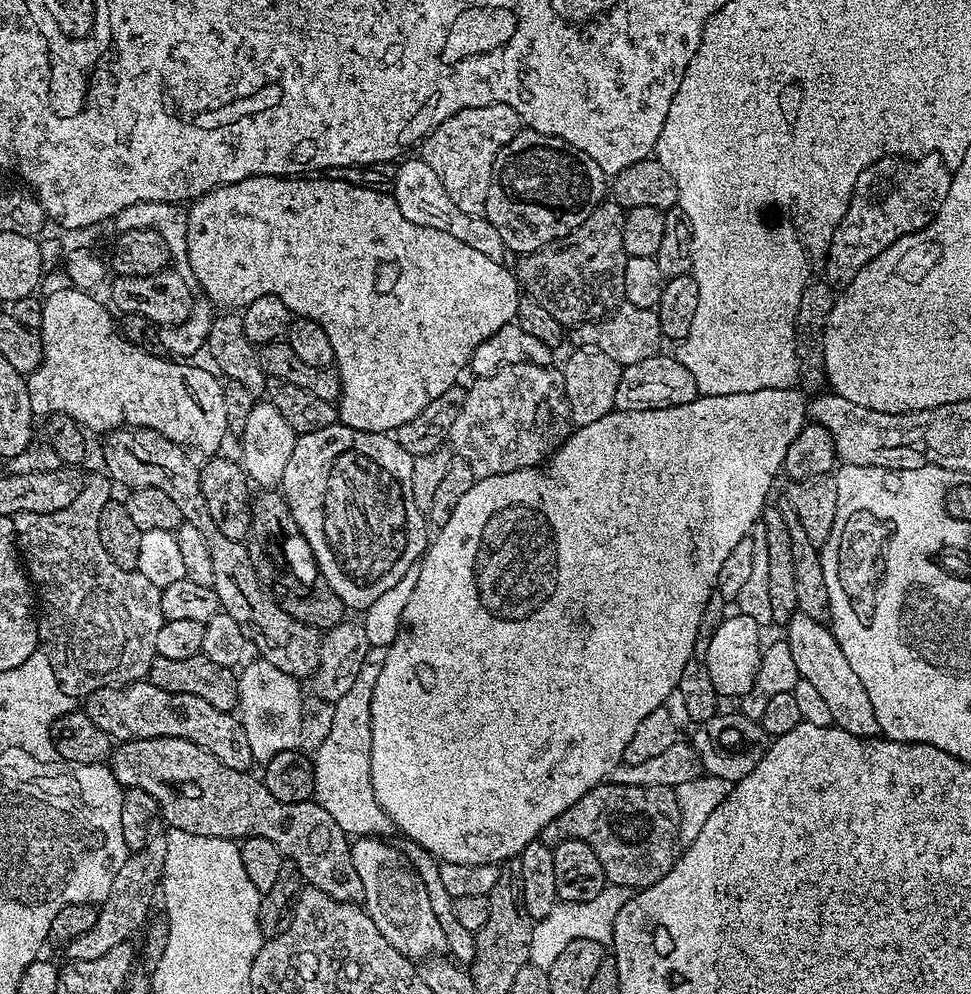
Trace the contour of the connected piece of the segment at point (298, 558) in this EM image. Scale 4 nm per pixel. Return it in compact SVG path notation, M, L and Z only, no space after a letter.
M264 490L253 499L252 525L246 537L246 547L258 578L286 614L321 630L334 628L345 619L344 603L334 590L330 590L298 522L294 522L294 514L290 514L287 500L279 491Z

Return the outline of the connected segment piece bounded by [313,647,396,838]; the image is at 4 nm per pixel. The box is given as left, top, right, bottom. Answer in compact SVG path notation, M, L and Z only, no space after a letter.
M368 647L356 681L342 698L333 701L326 734L313 755L313 801L322 806L349 836L375 835L386 838L396 830L393 820L379 806L374 795L373 779L370 778L370 703L387 653L386 647Z

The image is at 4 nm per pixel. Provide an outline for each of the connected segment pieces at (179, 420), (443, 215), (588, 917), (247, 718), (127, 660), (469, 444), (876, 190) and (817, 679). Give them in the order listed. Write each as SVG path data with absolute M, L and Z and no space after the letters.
M70 287L56 294L43 297L42 324L39 328L44 357L26 379L32 384L35 399L31 401L35 415L46 418L53 412L61 412L89 433L107 434L114 428L131 426L149 428L161 432L175 444L185 449L197 448L204 454L221 451L220 443L229 435L226 426L226 406L222 403L224 384L204 368L195 368L192 362L177 362L164 356L151 356L138 346L126 342L113 313L103 308L88 290Z
M404 158L399 161L398 167L400 169L397 170L396 176L394 172L394 179L390 184L390 194L398 202L398 210L402 210L402 218L406 218L418 226L442 230L446 234L451 234L454 238L458 238L458 242L466 242L466 246L486 254L486 258L503 261L509 255L509 251L502 242L502 234L498 234L498 230L494 230L491 222L484 216L471 216L470 214L465 214L463 210L458 210L458 206L454 206L450 194L446 194L446 186L442 186L442 178L438 178L438 174L434 174L434 170L430 170L427 162L422 158L415 158L416 160L408 159Z
M605 886L598 898L590 898L590 902L558 902L554 910L546 918L537 920L533 926L533 933L530 941L530 963L539 968L547 969L566 950L570 942L578 938L590 938L590 942L608 946L612 942L612 927L614 918L618 918L618 910L628 900L629 889Z
M263 658L249 659L239 669L240 703L238 719L250 738L253 761L267 762L274 754L299 749L300 731L304 728L304 696L300 693L301 681L278 670Z
M107 475L88 476L85 486L66 506L54 514L26 514L15 517L16 542L22 563L38 597L39 647L54 670L62 690L73 698L86 698L99 688L118 688L147 677L158 646L158 630L164 625L160 588L141 572L127 572L114 566L102 547L98 518L113 499L114 484Z
M506 364L494 374L473 379L471 382L472 389L469 387L465 391L462 410L458 418L454 418L450 444L455 455L463 458L478 478L535 468L543 464L573 431L570 406L566 402L566 382L559 367Z
M885 154L862 170L846 214L842 214L842 222L838 222L834 238L830 238L826 273L833 289L847 286L866 262L878 258L898 238L922 231L938 214L946 194L950 194L952 174L953 169L935 154L915 158Z
M797 614L788 621L786 631L790 654L794 654L794 666L802 680L812 683L821 692L822 699L828 703L833 725L855 736L879 737L880 726L874 716L874 706L870 706L870 694L866 694L862 678L854 674L854 666L846 662L846 654L842 654L842 646L838 646L831 627L809 616Z

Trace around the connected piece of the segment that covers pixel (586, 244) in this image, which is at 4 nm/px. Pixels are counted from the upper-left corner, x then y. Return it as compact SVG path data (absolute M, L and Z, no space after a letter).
M605 198L600 205L568 236L555 240L552 244L542 246L536 252L525 252L514 264L514 275L524 296L534 298L538 306L543 306L549 314L554 314L558 322L565 326L585 324L591 320L603 320L609 312L620 307L624 294L626 262L629 256L622 246L622 226L625 209L617 200Z

